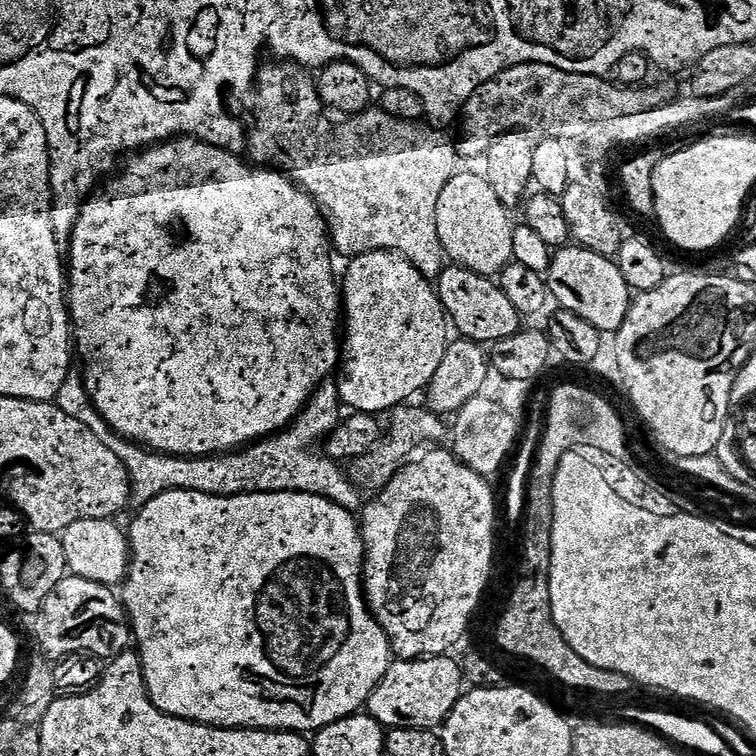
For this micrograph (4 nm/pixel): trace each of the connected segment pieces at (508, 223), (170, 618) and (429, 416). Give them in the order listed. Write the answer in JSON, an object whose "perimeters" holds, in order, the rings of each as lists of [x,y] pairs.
{"perimeters":[[[[461,171],[447,183],[439,199],[439,234],[447,257],[474,273],[494,278],[515,259],[516,226],[501,200],[500,190],[493,187],[491,179],[482,176]]],[[[174,490],[173,492],[160,492],[136,516],[136,521],[130,528],[130,571],[126,583],[122,588],[124,607],[132,622],[135,643],[140,643],[140,660],[144,663],[142,675],[148,686],[148,695],[151,696],[156,708],[162,710],[167,716],[176,716],[180,720],[193,720],[195,724],[209,724],[211,728],[254,728],[257,730],[271,730],[274,732],[295,732],[297,734],[315,734],[324,727],[346,719],[359,713],[367,705],[368,700],[380,685],[380,680],[388,673],[388,667],[394,663],[394,649],[392,641],[384,625],[379,619],[372,617],[368,609],[369,601],[366,599],[366,540],[362,535],[362,524],[348,513],[349,509],[343,504],[328,500],[325,496],[315,496],[312,493],[300,492],[255,492],[241,496],[211,496],[190,490]]],[[[401,406],[395,409],[394,417],[396,416],[396,421],[393,422],[392,428],[390,424],[379,446],[374,450],[370,450],[370,454],[351,461],[351,479],[355,481],[357,485],[360,483],[366,491],[372,492],[371,494],[379,494],[417,453],[427,449],[429,446],[439,445],[436,443],[444,436],[444,422],[446,422],[446,420],[443,415],[433,412],[428,406],[423,406],[423,408],[412,407],[413,406]]]]}

